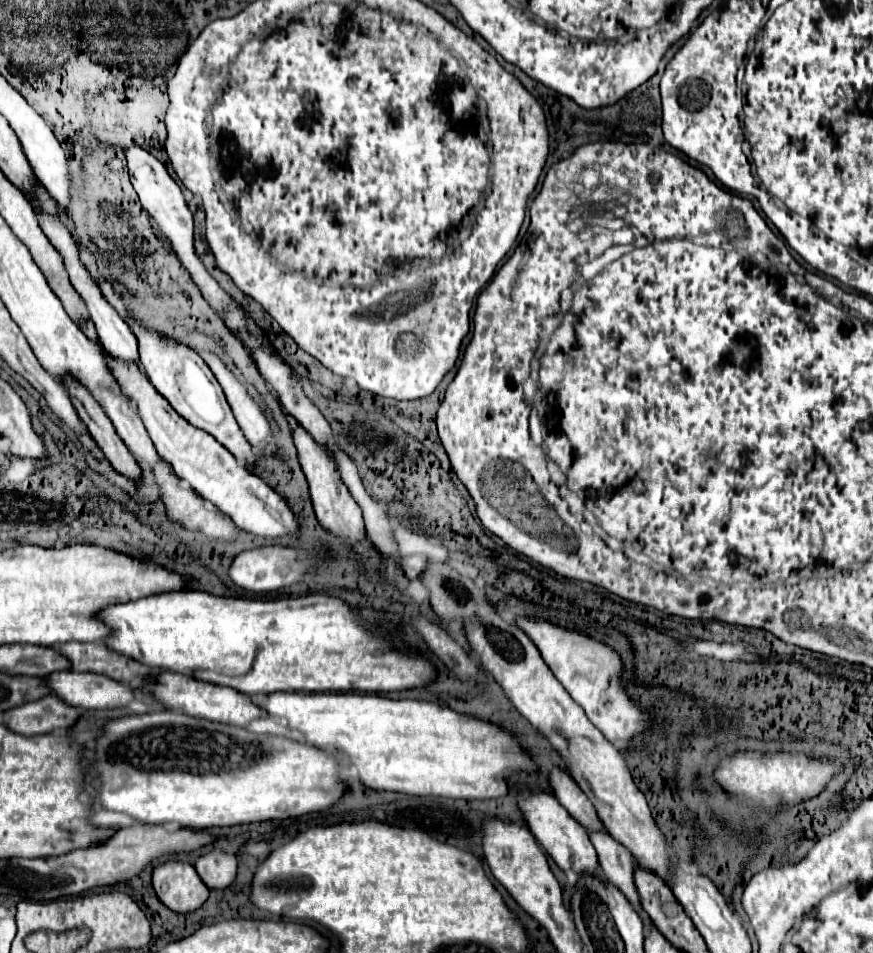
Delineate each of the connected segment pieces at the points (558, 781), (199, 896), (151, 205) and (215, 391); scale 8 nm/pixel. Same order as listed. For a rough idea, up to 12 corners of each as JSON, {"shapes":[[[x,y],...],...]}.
{"shapes":[[[554,770],[550,784],[558,802],[588,832],[606,832],[580,786]],[[192,864],[154,868],[158,898],[174,912],[194,912],[210,890]],[[142,146],[126,150],[130,182],[170,238],[202,296],[230,330],[242,308],[194,254],[194,222],[180,186]],[[82,262],[138,338],[154,388],[236,458],[256,462],[208,364],[188,346],[142,330]]]}

